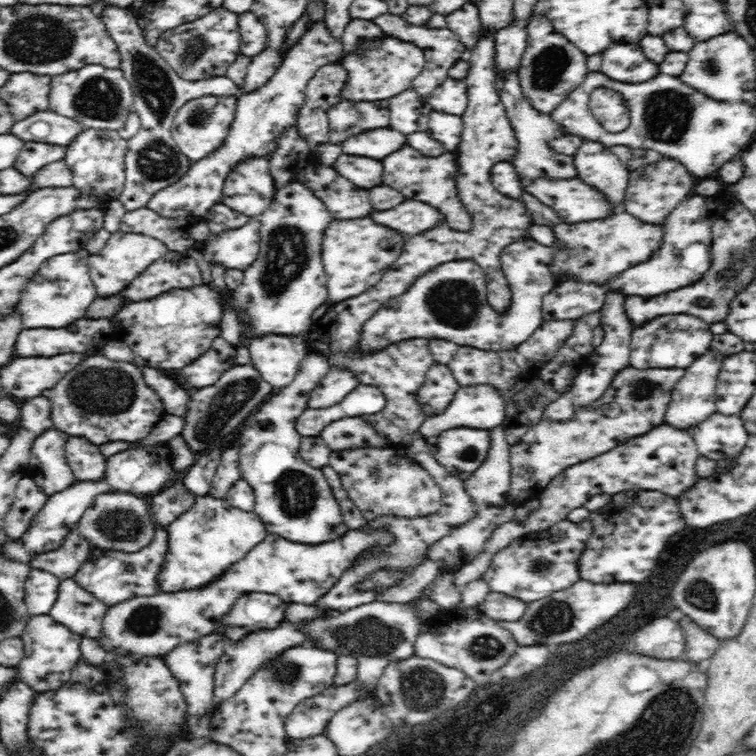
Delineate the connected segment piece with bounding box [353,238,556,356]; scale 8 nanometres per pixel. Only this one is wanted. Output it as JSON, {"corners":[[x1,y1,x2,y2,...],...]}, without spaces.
{"corners":[[530,238,514,240,500,255,502,272,508,281,512,302,504,314,488,303,488,279,482,267,468,259,445,262,417,278,406,292,390,298,368,319,362,328,362,339,355,354,376,354,390,344,414,338,443,339,459,346,482,348,498,352,512,350,530,339,530,334,542,324,542,298,555,287,550,264,554,264,556,251]]}

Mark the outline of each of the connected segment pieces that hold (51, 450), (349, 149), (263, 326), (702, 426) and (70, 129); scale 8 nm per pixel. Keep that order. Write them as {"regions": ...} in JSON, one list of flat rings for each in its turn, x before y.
{"regions":[[[56,428,48,429,42,436,38,436,34,440,31,448,32,460,28,464,28,477,34,480,34,483,42,489,48,496,56,494,65,488,68,488,75,482,72,469,66,462,66,451,64,450,64,444,66,444,66,438,60,436,60,432]],[[378,128,378,130,348,138,342,144,342,148,344,148,344,154,368,156,374,160,382,160,382,158,390,156,392,152,396,152,398,148,402,148,404,144,406,144,404,134,390,130,390,128]],[[292,182,278,188,272,204,256,218,261,224,259,253,257,259,243,270,243,281,230,292,233,306,239,310,241,320,249,324,249,330,254,335,252,339,269,335,306,335,314,321,314,310,328,302,321,244,328,222,332,222,332,214,310,188,302,186,300,182]],[[711,414,691,432,698,452,710,460,738,456,748,442,748,431,738,416]],[[49,108,16,121,10,132,21,140,68,146,84,127,76,120,59,115]]]}

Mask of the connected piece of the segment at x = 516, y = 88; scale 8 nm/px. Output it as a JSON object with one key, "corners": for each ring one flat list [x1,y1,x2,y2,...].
{"corners":[[517,70,506,74,502,83,504,86,499,91,499,97,505,106,506,116,513,126,514,137,518,139,517,151,511,163,523,186,536,178,553,178,554,180,576,178,578,171,573,164,573,156,568,157,557,153,550,147,550,142,561,133,559,126,550,118,550,115,540,114,532,108,522,92]]}

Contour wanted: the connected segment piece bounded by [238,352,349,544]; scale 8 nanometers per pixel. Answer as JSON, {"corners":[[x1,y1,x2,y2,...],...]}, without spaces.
{"corners":[[308,352,301,360,301,365,296,378,284,388,274,391,268,400,259,406,259,409,248,417,246,428,240,436,238,448,238,462,242,479,248,483,255,494,254,512,264,523,266,530,272,534,280,534,282,538,302,542,302,544,322,544,326,541,336,540,348,532,348,525,344,523,340,505,333,495,331,486,326,481,319,468,310,466,300,456,301,438,294,424,296,418,308,408,308,400,313,388,322,378,328,375,330,370,328,360,318,353]]}

